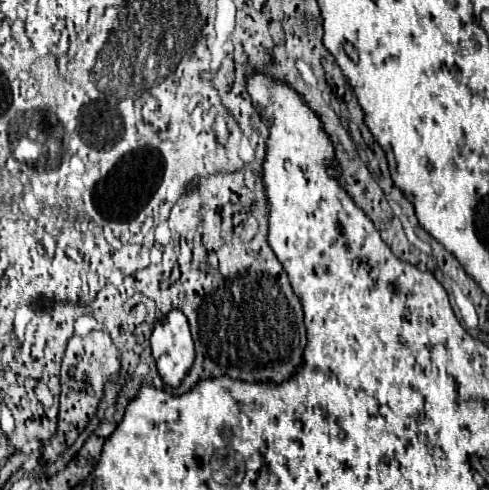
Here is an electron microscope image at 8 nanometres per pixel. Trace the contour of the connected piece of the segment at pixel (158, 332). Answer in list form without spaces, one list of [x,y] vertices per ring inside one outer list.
[[[172,309],[156,323],[150,345],[162,381],[170,387],[178,387],[194,363],[194,341],[186,315]]]

